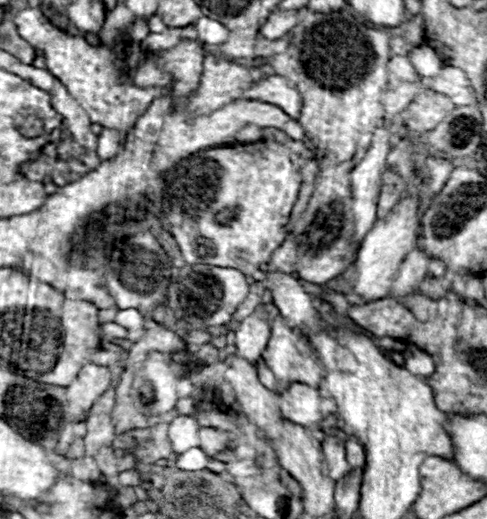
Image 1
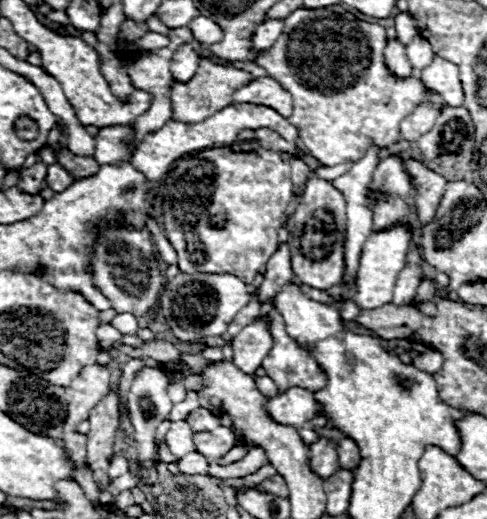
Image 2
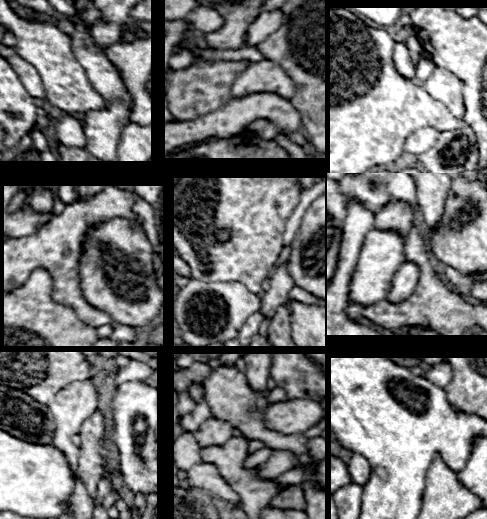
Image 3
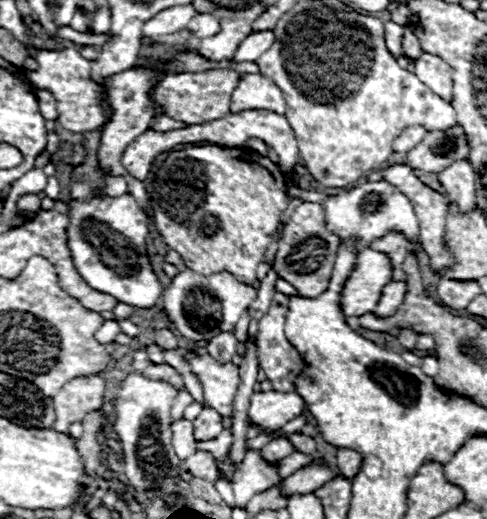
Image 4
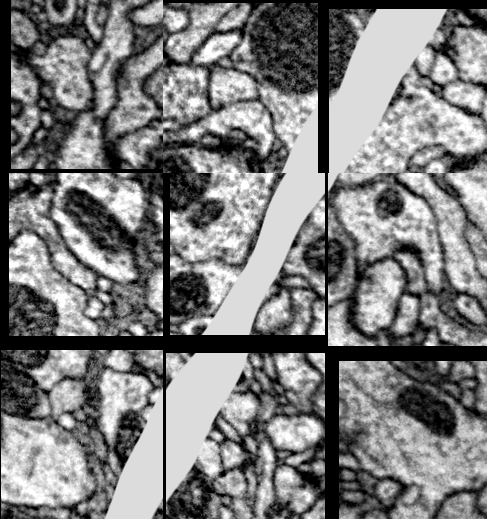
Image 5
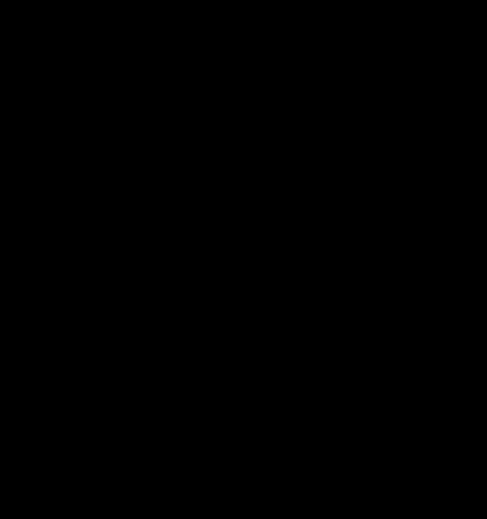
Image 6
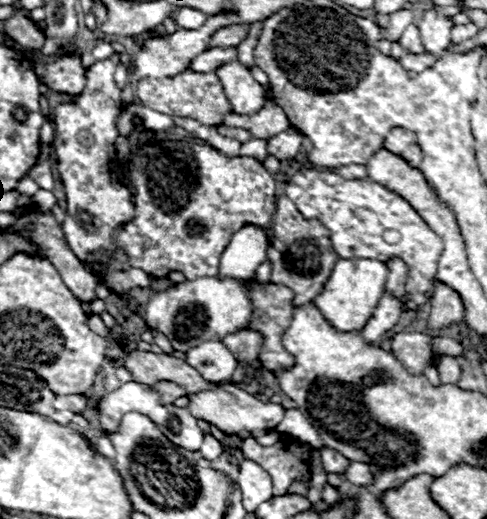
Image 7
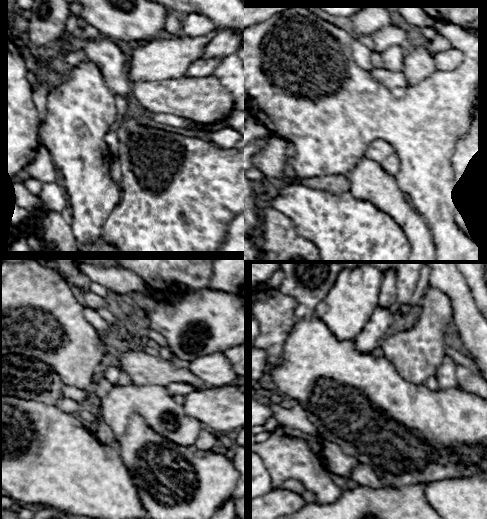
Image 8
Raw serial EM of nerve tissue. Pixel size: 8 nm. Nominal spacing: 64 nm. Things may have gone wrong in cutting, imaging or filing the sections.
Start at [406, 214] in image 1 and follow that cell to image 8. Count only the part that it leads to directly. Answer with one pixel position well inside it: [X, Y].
[355, 296]

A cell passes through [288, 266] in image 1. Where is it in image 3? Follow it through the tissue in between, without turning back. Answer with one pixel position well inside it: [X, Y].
[281, 283]

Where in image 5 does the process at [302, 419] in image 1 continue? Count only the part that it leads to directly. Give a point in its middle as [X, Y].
[300, 433]

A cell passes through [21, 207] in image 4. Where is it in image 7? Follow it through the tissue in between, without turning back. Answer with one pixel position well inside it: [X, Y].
[9, 200]

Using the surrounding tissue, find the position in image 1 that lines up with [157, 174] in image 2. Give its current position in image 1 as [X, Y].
[156, 171]

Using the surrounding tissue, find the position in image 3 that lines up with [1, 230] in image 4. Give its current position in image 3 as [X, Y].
[9, 237]

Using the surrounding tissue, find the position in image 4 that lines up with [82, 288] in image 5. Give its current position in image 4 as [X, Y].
[92, 311]

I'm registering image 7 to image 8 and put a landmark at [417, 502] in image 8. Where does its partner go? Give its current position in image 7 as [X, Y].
[414, 499]

